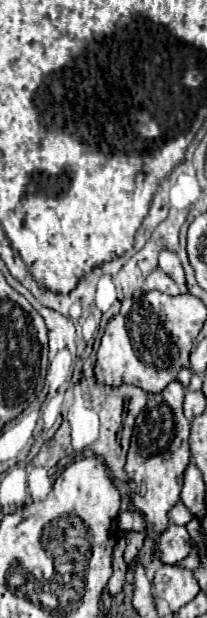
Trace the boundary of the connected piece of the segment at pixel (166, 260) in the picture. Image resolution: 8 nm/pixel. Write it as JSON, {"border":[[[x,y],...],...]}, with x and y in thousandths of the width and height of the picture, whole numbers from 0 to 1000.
{"border":[[[783,405],[763,414],[763,430],[870,463],[879,472],[899,472],[899,453],[889,453],[889,437],[870,427],[870,417],[850,414],[850,408],[821,405]]]}

